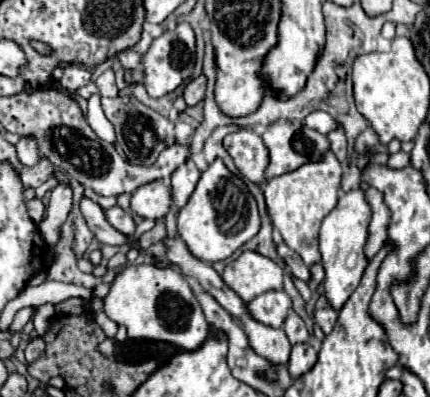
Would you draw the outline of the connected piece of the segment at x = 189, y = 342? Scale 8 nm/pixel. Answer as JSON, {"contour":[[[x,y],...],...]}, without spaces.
{"contour":[[[131,264],[131,266],[119,270],[109,286],[109,294],[103,298],[103,308],[105,308],[105,314],[113,322],[127,328],[127,334],[133,340],[139,340],[139,338],[163,340],[163,342],[175,344],[183,350],[197,350],[209,334],[209,324],[203,318],[203,310],[199,308],[199,302],[195,300],[187,280],[171,268],[167,268],[167,272],[163,272],[161,268],[155,268],[155,264]]]}

